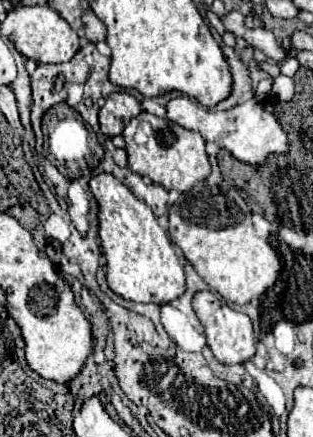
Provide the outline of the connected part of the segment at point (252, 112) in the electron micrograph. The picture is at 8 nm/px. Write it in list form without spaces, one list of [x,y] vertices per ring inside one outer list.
[[[175,97],[167,103],[167,119],[181,125],[183,129],[193,129],[203,135],[205,141],[213,141],[227,149],[235,159],[249,165],[263,165],[269,155],[283,155],[289,149],[287,133],[281,129],[279,121],[269,115],[261,99],[245,101],[229,111],[211,111],[189,97]]]

